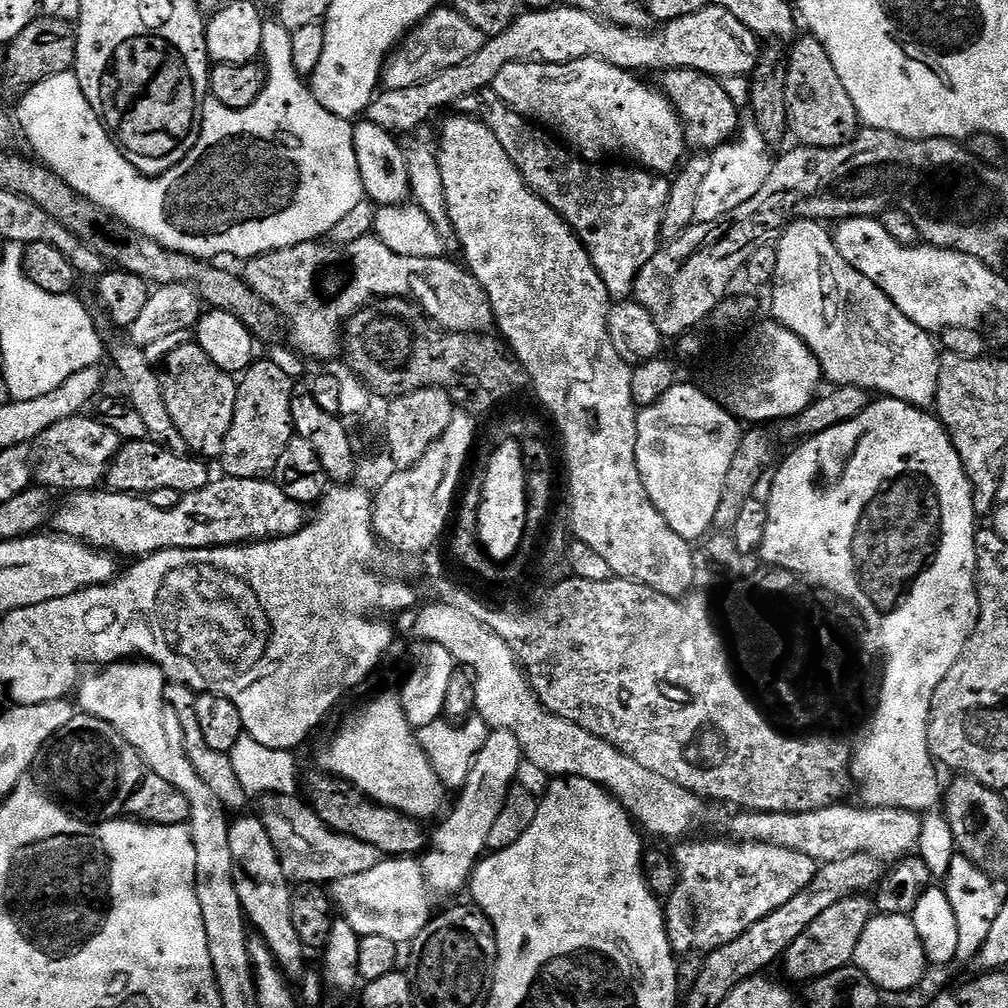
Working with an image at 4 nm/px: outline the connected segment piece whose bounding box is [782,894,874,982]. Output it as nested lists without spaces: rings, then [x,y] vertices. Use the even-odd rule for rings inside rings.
[[[867,895],[851,896],[842,898],[842,902],[834,902],[834,906],[818,914],[818,918],[814,918],[814,922],[810,922],[810,926],[802,930],[802,934],[798,934],[798,938],[794,938],[794,942],[784,952],[782,965],[785,974],[792,980],[811,982],[851,965],[856,959],[858,942],[862,942],[862,934],[873,915],[874,904]]]

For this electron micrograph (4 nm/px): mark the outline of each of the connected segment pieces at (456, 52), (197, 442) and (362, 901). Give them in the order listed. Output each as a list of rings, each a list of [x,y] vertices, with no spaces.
[[[441,6],[431,12],[421,24],[417,24],[399,44],[396,45],[391,56],[384,62],[382,84],[387,90],[406,90],[406,86],[418,86],[421,80],[429,80],[434,74],[442,70],[450,70],[450,66],[462,66],[466,58],[474,58],[478,50],[482,50],[486,37],[478,26],[470,26],[462,14],[458,14],[451,6]]]
[[[193,342],[178,346],[164,360],[162,387],[166,410],[174,418],[174,426],[178,426],[178,434],[188,444],[188,452],[201,458],[218,458],[224,449],[230,422],[234,422],[237,381]]]
[[[416,858],[381,859],[374,870],[366,870],[366,874],[350,874],[350,878],[333,880],[330,895],[339,915],[357,936],[378,934],[390,938],[397,946],[411,945],[434,912],[434,896],[424,877],[423,863]]]

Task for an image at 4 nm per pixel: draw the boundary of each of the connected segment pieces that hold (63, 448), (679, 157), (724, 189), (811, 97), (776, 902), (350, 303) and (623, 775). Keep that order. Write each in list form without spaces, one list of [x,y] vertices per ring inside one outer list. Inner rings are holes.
[[[81,414],[57,422],[40,435],[38,463],[34,468],[34,480],[37,485],[49,490],[61,488],[64,494],[87,492],[105,483],[108,467],[112,459],[120,452],[121,439],[114,430],[110,430],[99,418]]]
[[[586,58],[571,60],[565,64],[502,66],[491,87],[498,94],[498,98],[506,102],[506,106],[555,134],[575,155],[589,162],[603,161],[603,156],[625,156],[628,159],[625,161],[635,162],[650,172],[675,173],[686,156],[684,123],[668,97],[662,91],[643,84],[640,79],[639,75],[627,72],[625,68],[614,66],[610,62]]]
[[[754,122],[741,123],[735,137],[711,153],[710,171],[706,173],[708,181],[699,192],[698,203],[694,209],[696,223],[714,222],[730,210],[738,210],[742,202],[750,202],[750,198],[754,198],[754,194],[762,190],[766,178],[770,178],[774,163],[774,156],[771,154],[773,153],[758,126]]]
[[[804,34],[791,48],[786,70],[786,110],[791,135],[810,148],[837,148],[847,144],[858,131],[856,111],[850,94],[846,94],[846,86],[842,86],[842,78],[838,78],[838,70],[834,70],[834,62],[830,62],[830,54],[826,54],[826,46],[816,36]]]
[[[696,840],[680,842],[675,845],[674,863],[676,865],[676,889],[666,900],[666,923],[668,925],[668,941],[672,943],[673,953],[700,952],[707,954],[726,946],[726,942],[734,942],[738,934],[746,934],[754,922],[762,922],[778,906],[786,906],[794,894],[806,890],[810,882],[814,882],[817,861],[806,854],[798,854],[798,850],[786,850],[773,844],[757,844],[755,842],[733,842],[728,840]]]
[[[369,234],[358,238],[358,242],[339,246],[313,242],[251,257],[245,263],[248,265],[242,271],[242,279],[285,321],[292,320],[292,344],[302,355],[332,362],[341,355],[342,333],[348,320],[373,303],[374,298],[418,298],[420,309],[437,328],[446,332],[491,333],[492,307],[482,286],[463,263],[448,259],[399,256]]]
[[[435,603],[399,613],[394,621],[395,631],[413,632],[425,645],[444,647],[457,665],[473,668],[484,695],[476,700],[480,719],[488,723],[489,729],[510,730],[510,734],[518,738],[527,763],[538,766],[538,770],[547,772],[552,778],[577,776],[594,782],[608,791],[645,833],[653,832],[671,842],[680,842],[691,837],[695,828],[703,826],[705,801],[668,778],[662,778],[662,774],[646,770],[646,766],[634,762],[634,758],[622,754],[622,750],[610,742],[582,730],[582,726],[547,712],[514,650],[510,650],[494,630],[482,626],[482,622],[470,618],[470,614],[461,608]]]

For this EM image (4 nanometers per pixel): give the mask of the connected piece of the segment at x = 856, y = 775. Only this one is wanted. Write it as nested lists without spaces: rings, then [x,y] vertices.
[[[880,398],[869,403],[858,418],[850,418],[850,422],[842,422],[830,430],[817,436],[810,436],[803,441],[788,457],[779,461],[774,478],[773,492],[767,502],[768,521],[765,524],[764,540],[758,549],[764,555],[766,563],[773,569],[784,569],[790,572],[804,572],[812,576],[812,580],[820,580],[820,584],[828,584],[828,588],[836,588],[840,596],[845,596],[860,608],[861,614],[868,616],[876,628],[880,628],[880,636],[884,636],[884,644],[888,647],[888,656],[892,656],[892,664],[888,664],[888,681],[884,688],[884,704],[880,704],[880,712],[876,715],[876,728],[871,728],[868,743],[860,744],[850,760],[850,776],[860,787],[860,796],[870,808],[901,808],[907,812],[925,814],[942,800],[942,782],[936,777],[937,765],[934,763],[932,751],[928,749],[928,720],[932,712],[932,699],[940,691],[942,678],[950,674],[950,670],[958,662],[964,645],[970,635],[970,621],[974,616],[974,565],[976,563],[976,533],[978,517],[972,501],[972,487],[966,478],[966,470],[962,466],[962,458],[958,458],[958,450],[954,450],[948,430],[940,423],[931,411],[915,408],[901,400]]]

